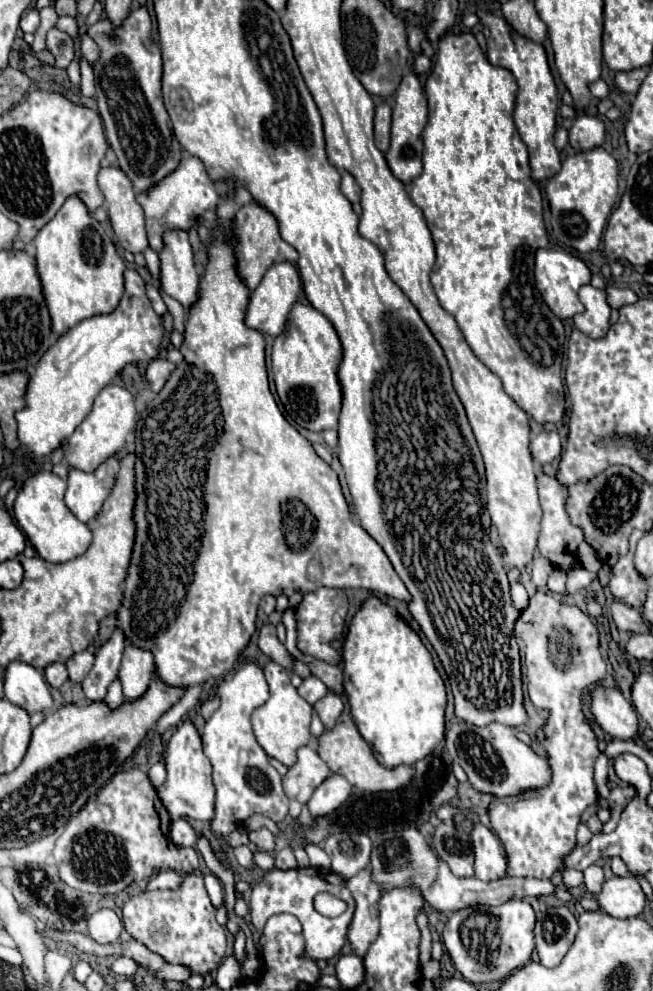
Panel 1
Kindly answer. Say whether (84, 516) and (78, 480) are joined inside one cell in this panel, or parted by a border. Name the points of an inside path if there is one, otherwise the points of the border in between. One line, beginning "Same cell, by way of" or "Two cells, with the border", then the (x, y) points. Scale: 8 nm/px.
Same cell, by way of (85, 485)

